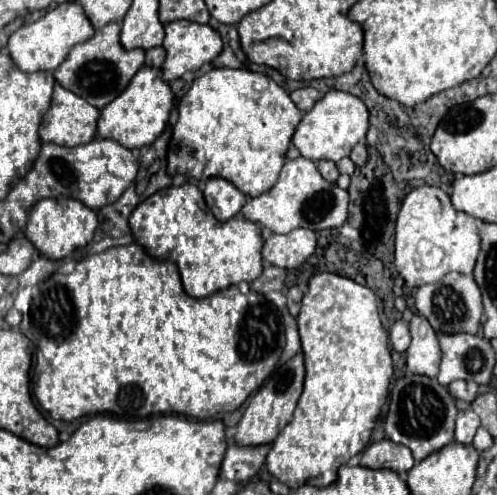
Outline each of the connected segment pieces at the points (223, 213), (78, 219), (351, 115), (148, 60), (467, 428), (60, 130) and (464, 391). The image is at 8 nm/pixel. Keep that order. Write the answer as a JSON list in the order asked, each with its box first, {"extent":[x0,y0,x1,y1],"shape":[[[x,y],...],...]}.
[{"extent":[203,178,247,222],"shape":[[[209,178],[205,182],[203,194],[209,210],[221,222],[233,218],[247,202],[247,196],[225,178]]]},{"extent":[25,198,97,260],"shape":[[[45,198],[39,200],[31,212],[29,212],[29,222],[25,228],[25,236],[35,244],[35,248],[51,258],[51,260],[59,260],[69,256],[75,248],[87,246],[93,240],[95,228],[97,228],[97,212],[87,208],[83,202],[75,200],[75,198],[67,198],[67,200],[57,200],[57,198]]]},{"extent":[293,90,369,162],"shape":[[[329,90],[309,112],[303,114],[303,120],[293,136],[293,146],[297,146],[301,156],[313,162],[319,162],[321,158],[339,162],[343,156],[351,154],[357,142],[365,140],[367,128],[369,128],[369,112],[363,100],[349,92]]]},{"extent":[145,46,165,68],"shape":[[[161,46],[149,48],[149,50],[147,50],[147,56],[145,56],[145,66],[155,66],[155,68],[159,68],[159,66],[163,64],[163,60],[165,60],[165,52],[163,52]]]},{"extent":[455,408,481,444],"shape":[[[473,408],[461,410],[457,416],[457,428],[455,428],[455,440],[461,444],[471,444],[477,428],[481,426],[479,416],[473,412]]]},{"extent":[39,84,99,146],"shape":[[[55,84],[53,102],[49,112],[43,116],[39,136],[43,142],[59,146],[87,144],[97,134],[99,110],[85,98]]]},{"extent":[449,380,479,404],"shape":[[[455,380],[449,388],[451,388],[451,394],[455,398],[465,400],[467,404],[471,404],[479,394],[479,386],[475,382],[469,382],[469,380]]]}]

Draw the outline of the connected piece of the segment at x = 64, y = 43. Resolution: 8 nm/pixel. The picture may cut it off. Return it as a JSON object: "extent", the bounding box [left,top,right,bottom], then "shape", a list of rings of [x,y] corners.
{"extent":[7,2,93,72],"shape":[[[63,2],[49,10],[45,16],[41,16],[33,24],[23,24],[19,30],[15,30],[9,38],[7,50],[13,62],[23,72],[37,72],[37,70],[55,70],[69,54],[71,46],[81,44],[93,36],[93,26],[89,18],[85,16],[81,4],[75,2]]]}

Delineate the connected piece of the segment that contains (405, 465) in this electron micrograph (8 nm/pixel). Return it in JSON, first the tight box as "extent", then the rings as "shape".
{"extent":[361,438,415,474],"shape":[[[389,438],[369,444],[361,454],[361,466],[367,468],[389,468],[399,474],[405,474],[413,468],[415,460],[411,450],[403,444],[395,444]]]}

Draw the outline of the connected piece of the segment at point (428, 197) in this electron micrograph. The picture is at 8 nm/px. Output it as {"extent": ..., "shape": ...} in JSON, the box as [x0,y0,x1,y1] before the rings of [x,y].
{"extent":[395,186,481,288],"shape":[[[421,186],[407,194],[407,198],[401,204],[399,216],[397,216],[397,234],[395,234],[395,266],[397,272],[405,278],[405,284],[409,288],[417,288],[423,284],[431,284],[441,280],[447,272],[461,272],[471,276],[475,268],[475,260],[479,254],[481,238],[477,234],[477,220],[465,212],[459,212],[453,208],[451,198],[437,186]]]}

